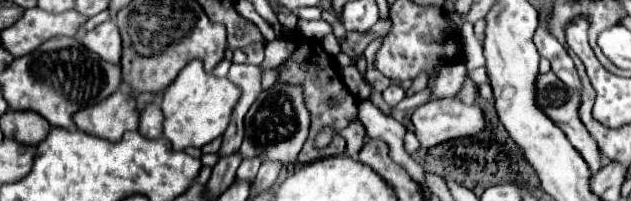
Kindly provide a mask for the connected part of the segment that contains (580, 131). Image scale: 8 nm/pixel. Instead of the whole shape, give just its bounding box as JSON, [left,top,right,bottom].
[536,73,602,173]

